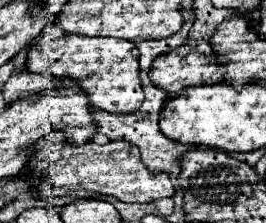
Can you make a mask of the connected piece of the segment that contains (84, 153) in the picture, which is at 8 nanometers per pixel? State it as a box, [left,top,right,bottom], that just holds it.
[28,132,176,202]

